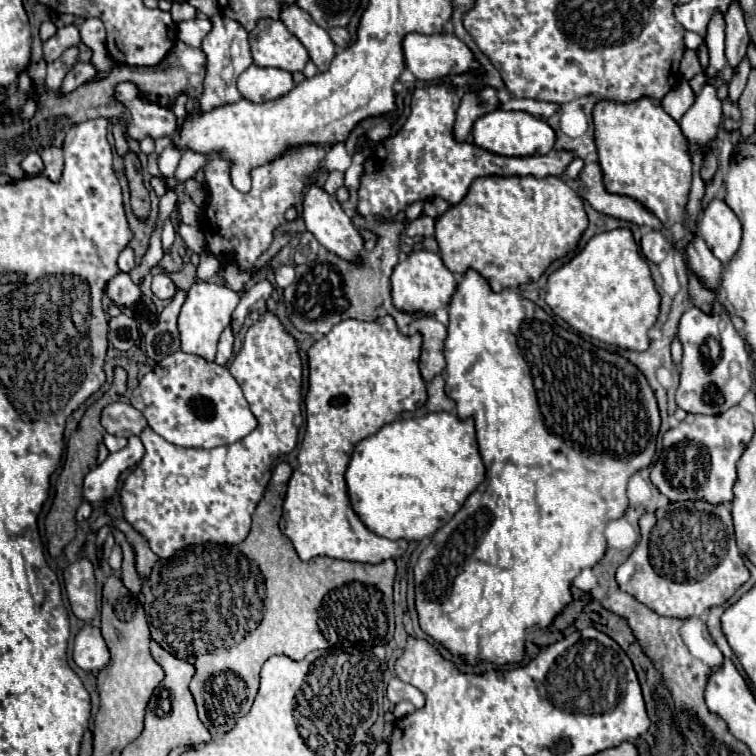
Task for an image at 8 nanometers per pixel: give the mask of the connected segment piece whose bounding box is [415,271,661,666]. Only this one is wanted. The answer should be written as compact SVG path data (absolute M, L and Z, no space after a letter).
M467 271L455 295L451 297L445 361L445 393L457 403L457 417L471 417L475 421L479 451L483 463L487 465L487 481L483 491L475 491L473 495L469 495L461 511L457 511L457 515L435 533L427 549L421 553L415 565L415 605L421 629L437 643L447 647L451 653L465 655L469 663L475 663L481 655L481 659L489 659L501 666L503 663L515 663L523 659L523 641L527 631L531 627L545 629L553 621L553 617L561 613L561 609L571 601L569 587L573 577L581 569L593 567L605 555L607 541L603 537L603 529L609 521L623 517L629 505L625 493L629 477L645 469L653 461L655 437L659 433L661 417L653 389L649 387L639 367L633 365L627 357L583 339L577 331L569 329L565 323L559 323L533 301L523 299L517 291L493 293L487 281L477 271Z

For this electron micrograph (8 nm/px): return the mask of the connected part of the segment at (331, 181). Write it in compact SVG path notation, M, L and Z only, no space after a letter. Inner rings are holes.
M331 171L327 181L323 183L323 189L329 193L329 195L335 195L335 191L343 185L343 173L341 171Z

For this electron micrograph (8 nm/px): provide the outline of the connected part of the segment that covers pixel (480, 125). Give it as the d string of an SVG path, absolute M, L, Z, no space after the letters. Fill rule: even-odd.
M491 111L481 115L471 129L473 143L485 151L503 157L527 157L527 155L547 155L555 143L555 131L541 119L523 111Z

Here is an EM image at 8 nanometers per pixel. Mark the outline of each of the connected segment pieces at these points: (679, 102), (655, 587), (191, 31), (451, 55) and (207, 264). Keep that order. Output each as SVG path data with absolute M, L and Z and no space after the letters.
M683 79L673 91L669 91L669 95L665 95L665 99L661 99L661 107L675 121L679 121L685 115L685 111L693 105L693 99L695 99L695 95L693 95L693 91L689 87L689 81Z
M705 499L671 501L669 511L645 513L639 519L639 529L641 539L629 559L617 569L617 583L659 615L699 617L709 607L723 605L751 575L735 545L727 503L713 505Z
M197 17L191 21L181 21L177 23L179 39L191 47L201 47L201 41L205 35L211 31L211 21L207 17Z
M409 33L403 39L403 51L407 69L421 81L435 81L449 75L463 75L467 71L481 71L481 63L475 57L475 53L461 39L449 33L439 33L439 35Z
M207 251L201 253L201 259L199 259L199 265L197 265L197 279L201 281L209 281L217 271L219 271L221 263L217 257L209 255Z

